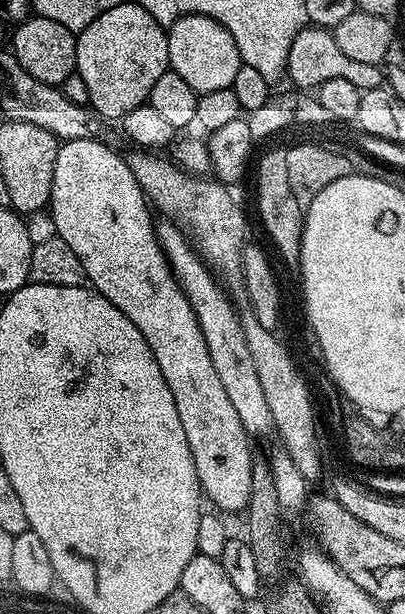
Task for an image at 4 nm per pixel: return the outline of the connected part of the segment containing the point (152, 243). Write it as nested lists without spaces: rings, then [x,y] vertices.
[[[81,138],[59,145],[48,207],[48,213],[55,221],[55,232],[84,264],[87,283],[116,304],[116,308],[120,308],[120,312],[140,328],[140,336],[148,340],[148,348],[152,348],[152,356],[156,356],[156,364],[160,364],[160,372],[164,372],[164,380],[168,380],[168,388],[172,388],[176,412],[180,412],[180,424],[184,424],[184,436],[188,436],[188,448],[192,448],[192,460],[196,464],[196,476],[203,495],[209,501],[211,498],[219,506],[219,511],[245,511],[249,504],[255,461],[250,456],[252,439],[244,424],[240,424],[236,408],[228,401],[224,384],[220,384],[220,376],[216,376],[216,367],[212,365],[212,356],[208,356],[204,332],[174,279],[170,265],[166,263],[166,253],[158,243],[155,223],[150,223],[152,210],[147,196],[136,184],[125,157],[104,143],[97,138]]]

